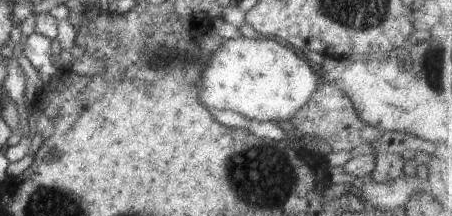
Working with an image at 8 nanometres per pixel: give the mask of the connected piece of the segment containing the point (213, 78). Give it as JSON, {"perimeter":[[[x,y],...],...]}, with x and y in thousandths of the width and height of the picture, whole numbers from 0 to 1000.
{"perimeter":[[[535,171],[498,185],[485,231],[467,241],[469,273],[447,333],[440,454],[462,505],[509,509],[533,542],[573,565],[637,560],[686,477],[688,449],[712,384],[712,356],[699,310],[681,282],[675,287],[675,273],[666,273],[626,199],[582,171],[569,185]]]}

